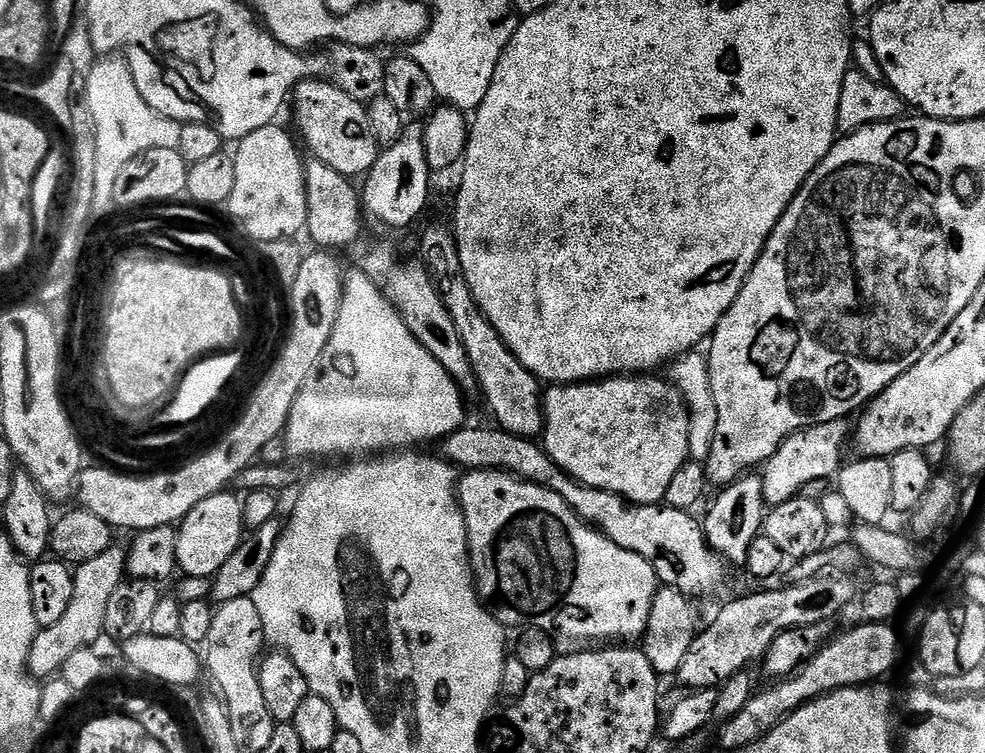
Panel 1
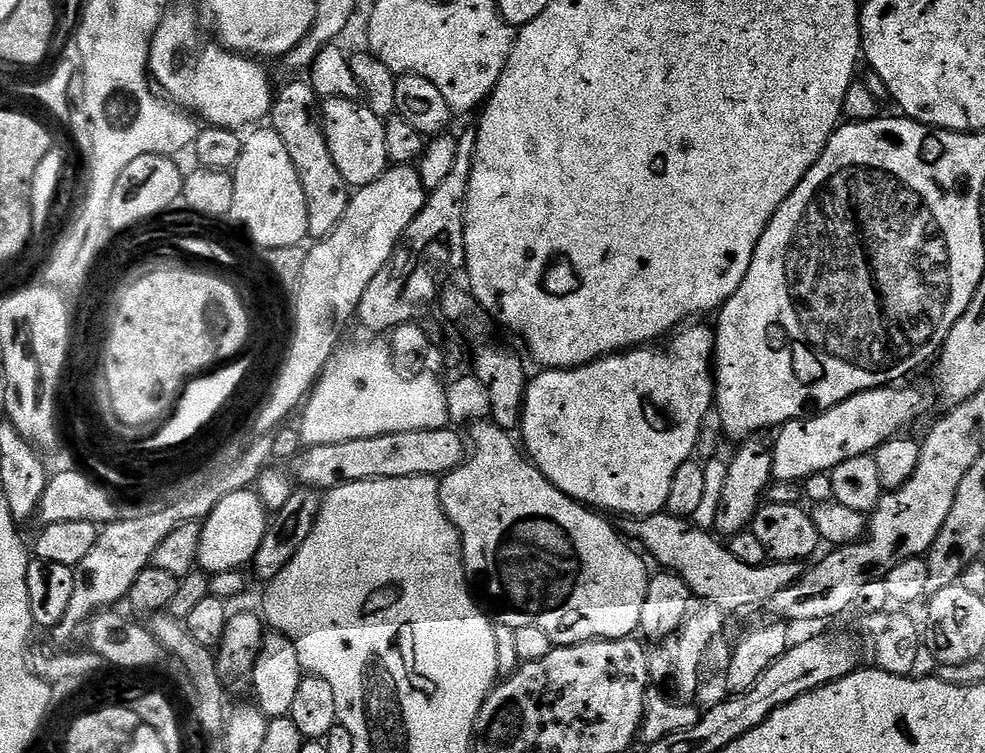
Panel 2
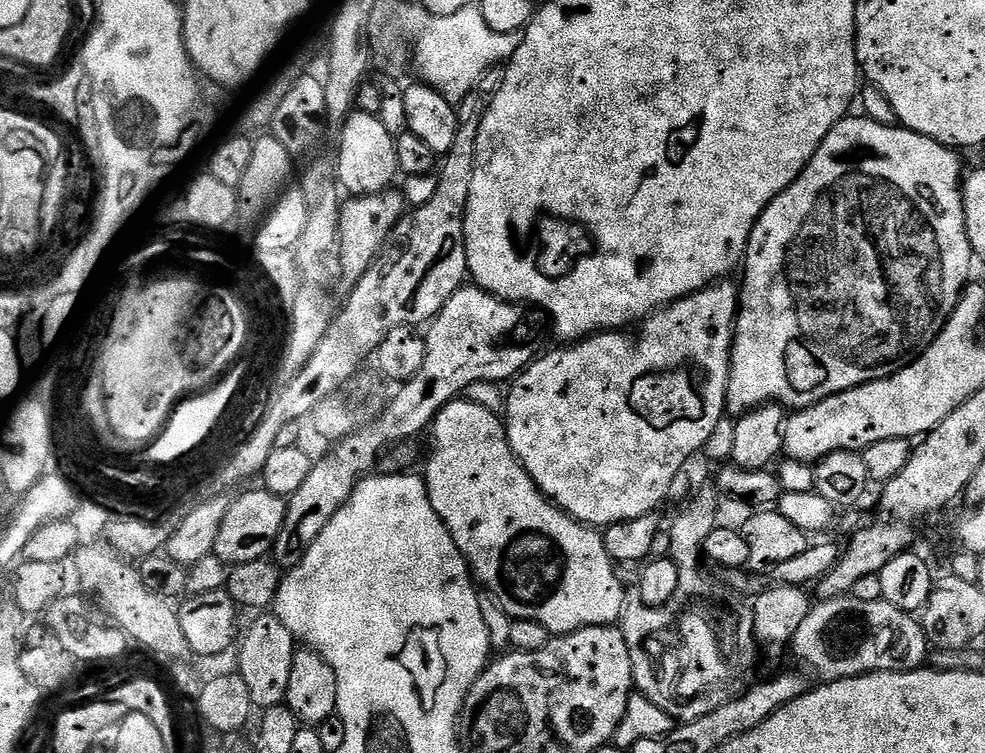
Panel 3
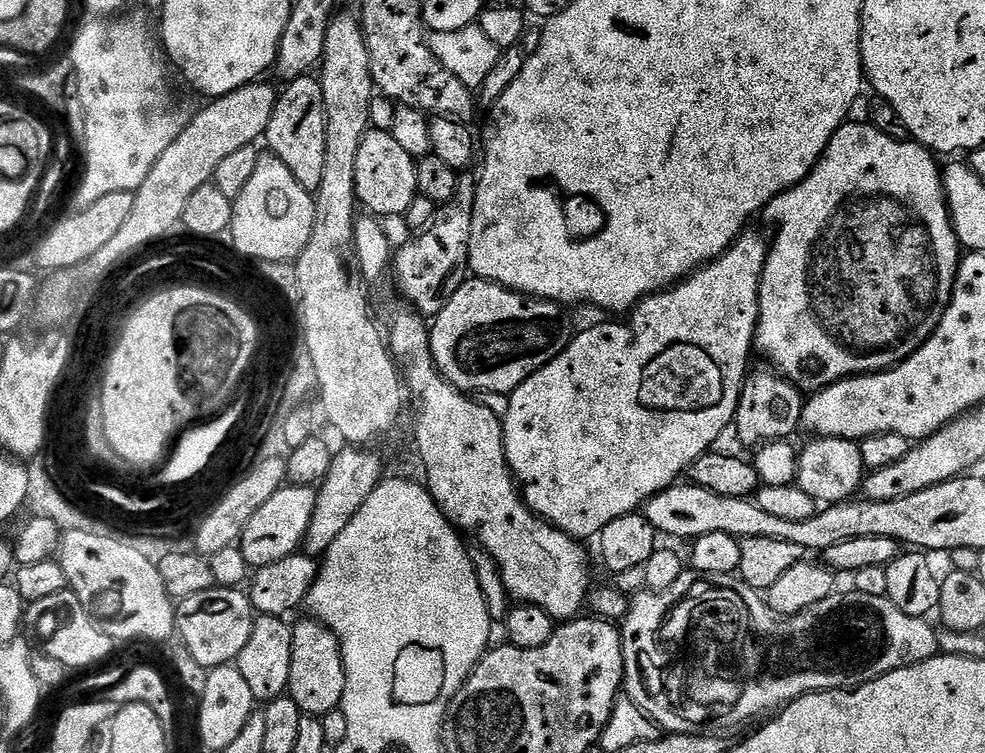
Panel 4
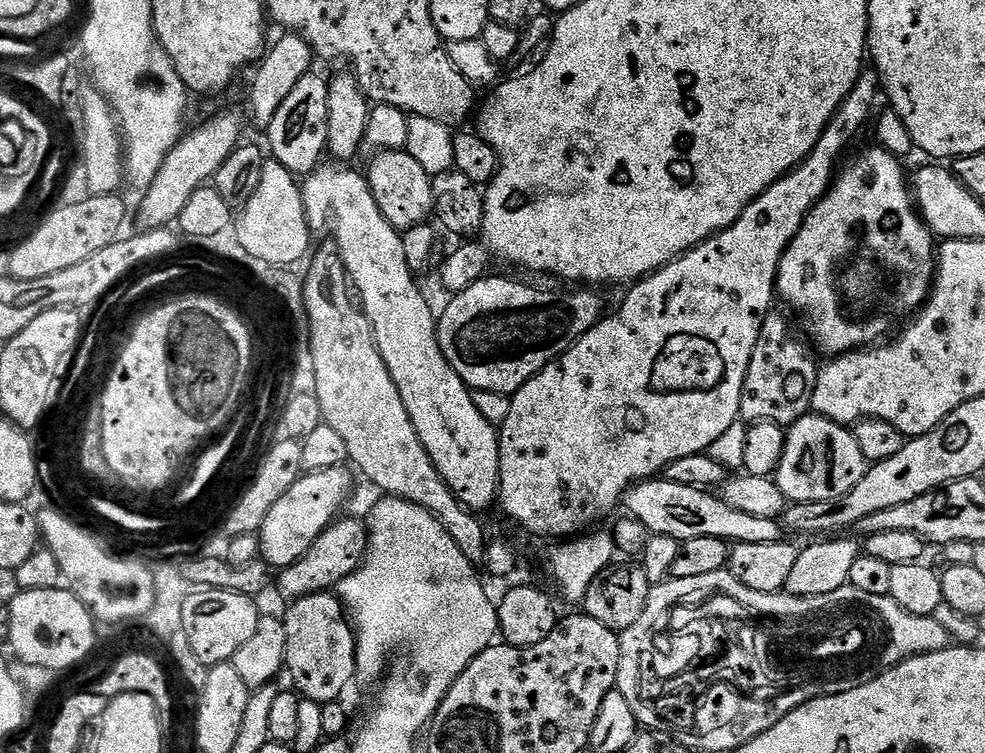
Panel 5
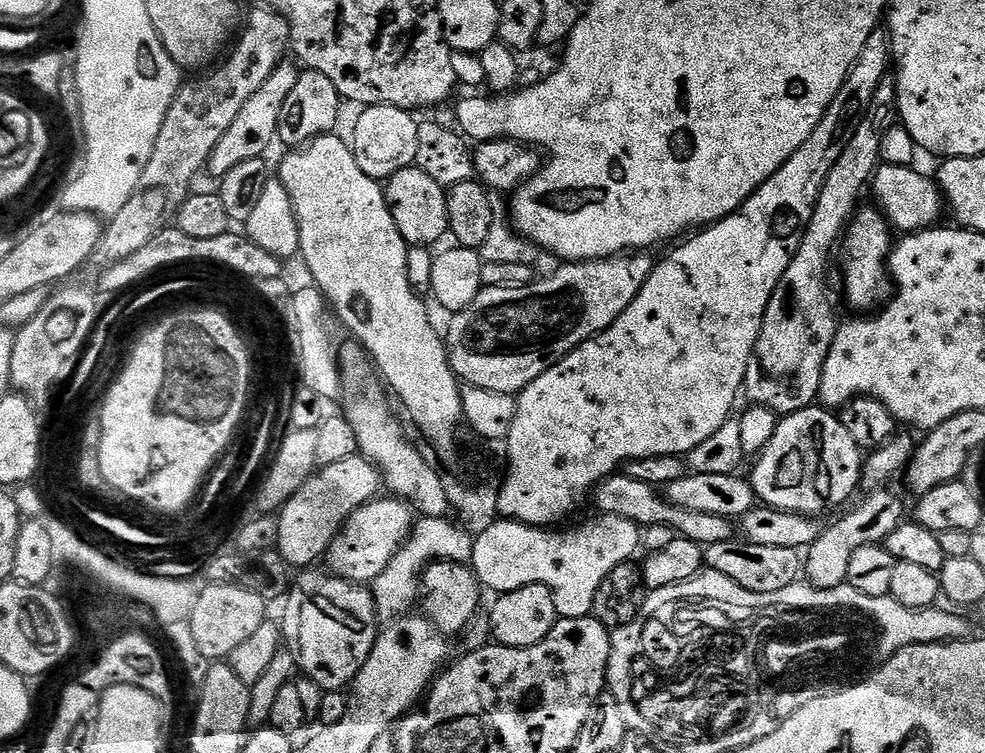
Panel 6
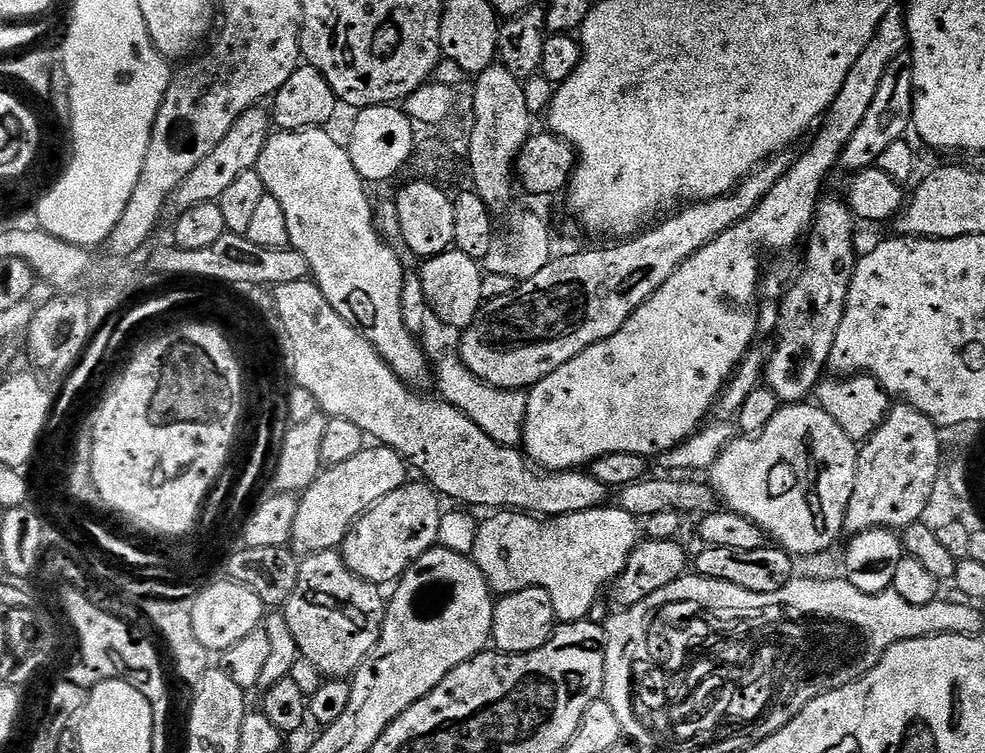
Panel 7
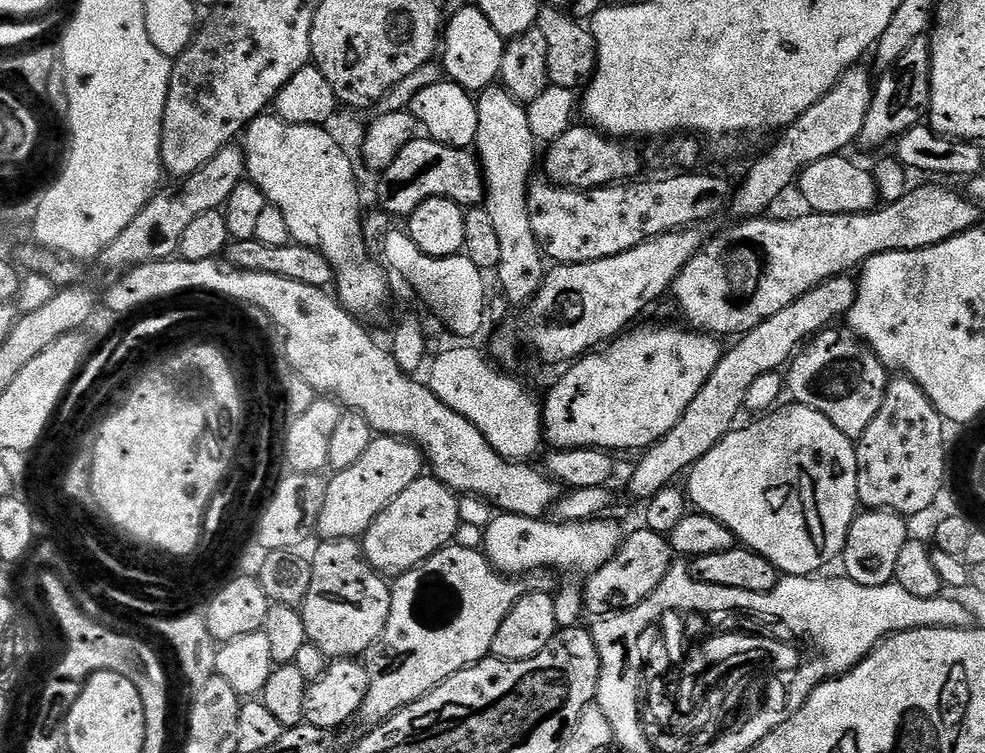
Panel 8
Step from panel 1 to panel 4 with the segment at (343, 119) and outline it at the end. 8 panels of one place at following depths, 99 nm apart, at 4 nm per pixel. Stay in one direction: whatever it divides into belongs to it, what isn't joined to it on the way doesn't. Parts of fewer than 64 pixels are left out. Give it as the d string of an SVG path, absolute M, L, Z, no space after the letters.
M370 130L362 138L358 163L354 169L356 198L369 213L377 218L403 217L418 194L417 161L396 142L391 131Z

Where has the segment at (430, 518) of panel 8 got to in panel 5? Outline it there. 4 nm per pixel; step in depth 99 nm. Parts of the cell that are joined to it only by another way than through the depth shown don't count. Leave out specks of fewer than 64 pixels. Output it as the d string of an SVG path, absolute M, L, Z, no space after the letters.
M337 519L318 537L314 546L298 558L289 568L279 569L278 588L285 601L301 600L304 596L335 589L350 574L354 574L364 561L364 551L368 548L368 529L365 521Z

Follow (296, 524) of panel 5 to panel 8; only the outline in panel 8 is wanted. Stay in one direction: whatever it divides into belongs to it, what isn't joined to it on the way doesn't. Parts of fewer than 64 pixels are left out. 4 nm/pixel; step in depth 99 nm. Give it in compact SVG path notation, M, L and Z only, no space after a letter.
M377 435L370 442L370 450L354 462L354 466L346 466L346 470L335 473L327 481L324 489L324 501L320 510L321 537L324 540L356 540L363 537L365 530L410 486L410 482L420 479L425 471L424 453L415 444L400 439L399 436Z

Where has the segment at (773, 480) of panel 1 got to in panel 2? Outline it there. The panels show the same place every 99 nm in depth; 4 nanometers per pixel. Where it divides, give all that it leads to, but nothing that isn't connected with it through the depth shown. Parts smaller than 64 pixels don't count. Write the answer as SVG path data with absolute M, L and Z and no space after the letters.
M889 386L866 390L862 394L854 394L846 398L838 406L825 412L817 412L802 420L792 420L779 429L780 437L774 440L772 450L772 475L776 480L791 480L803 482L819 472L831 473L842 462L850 458L858 458L875 453L876 447L893 439L901 433L906 424L918 417L924 406L924 400L916 388L900 388L904 386Z

